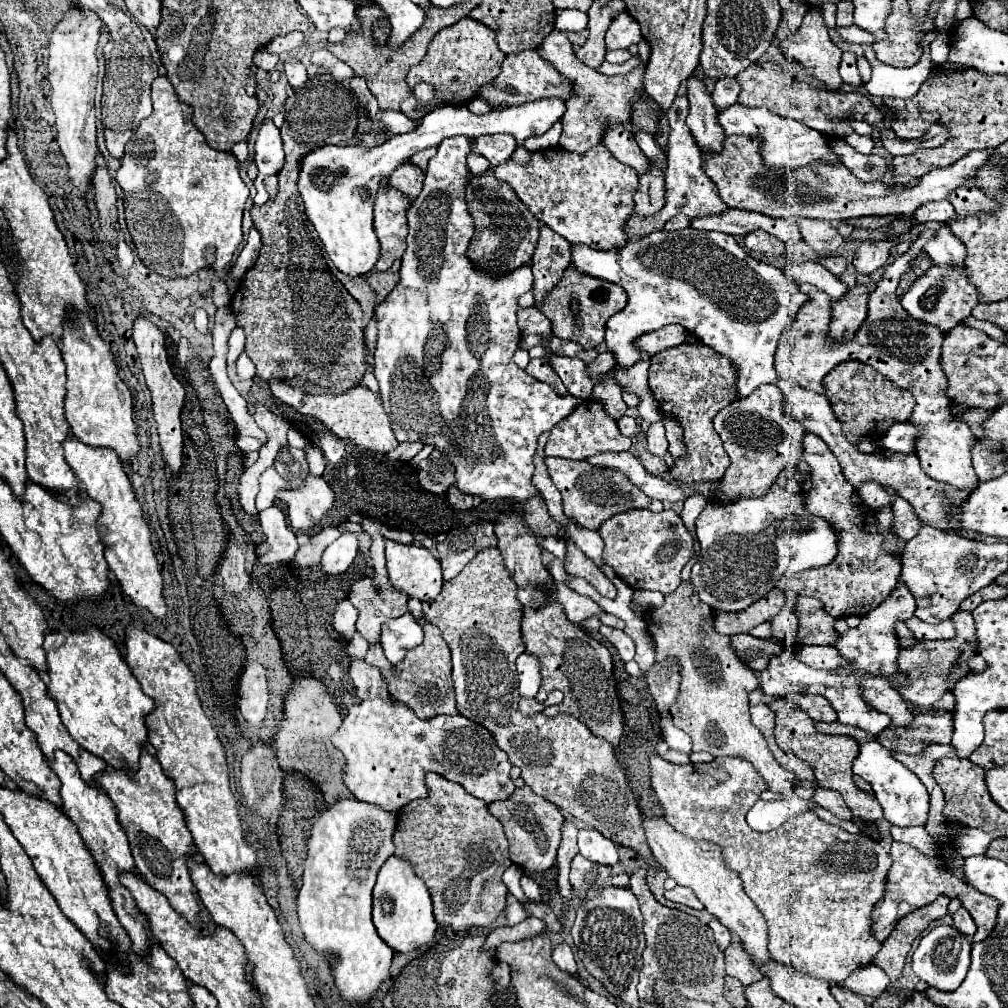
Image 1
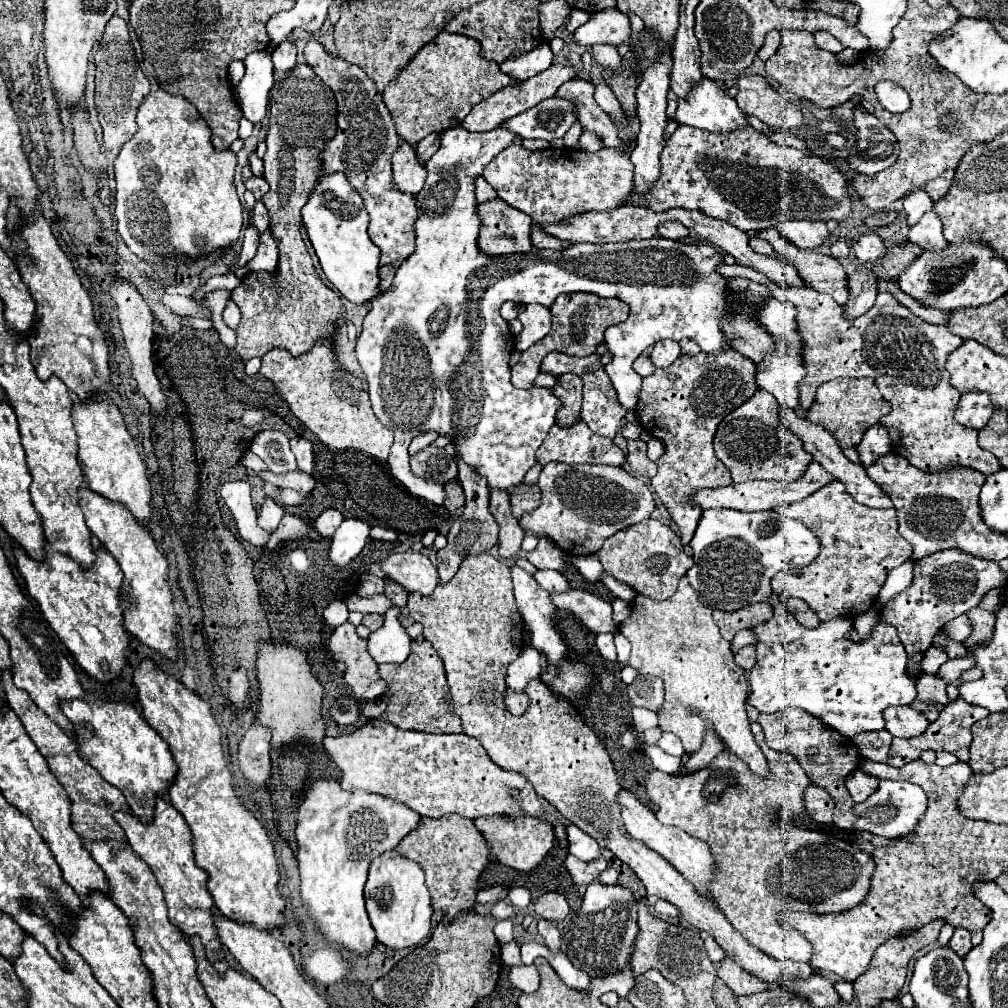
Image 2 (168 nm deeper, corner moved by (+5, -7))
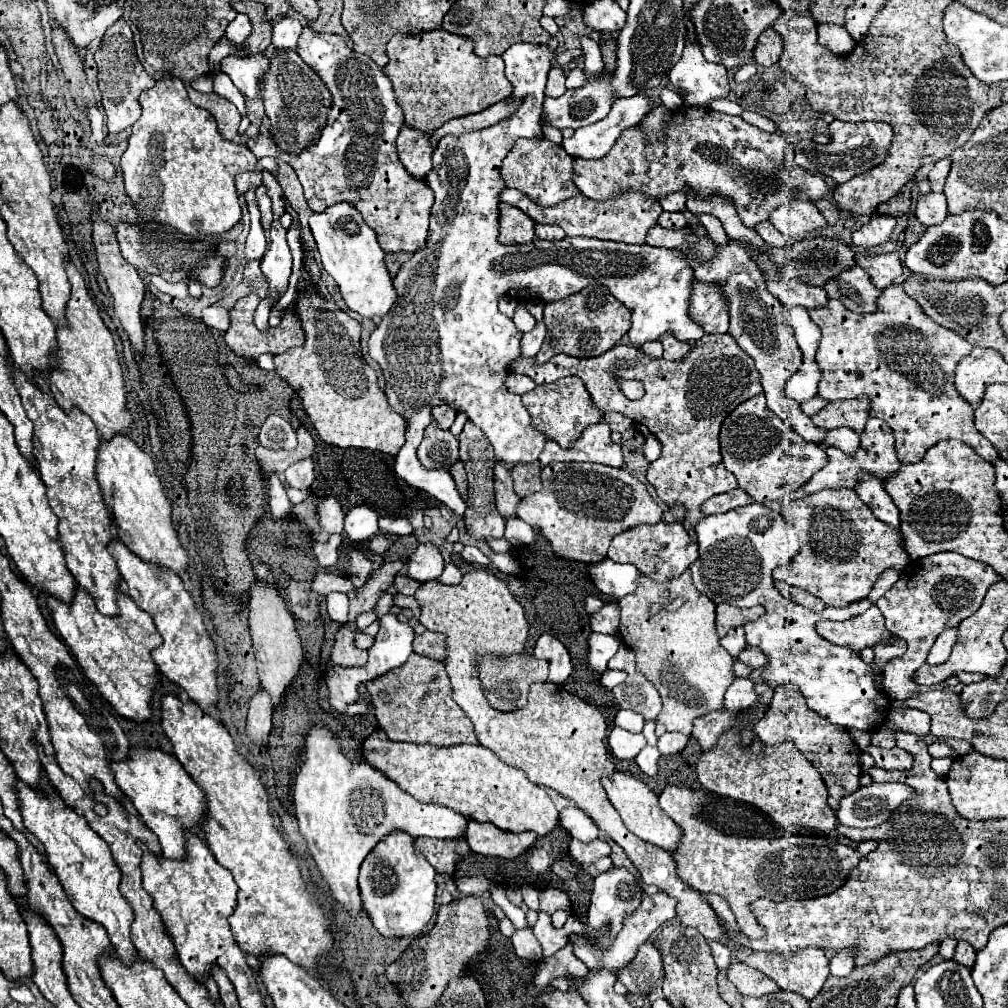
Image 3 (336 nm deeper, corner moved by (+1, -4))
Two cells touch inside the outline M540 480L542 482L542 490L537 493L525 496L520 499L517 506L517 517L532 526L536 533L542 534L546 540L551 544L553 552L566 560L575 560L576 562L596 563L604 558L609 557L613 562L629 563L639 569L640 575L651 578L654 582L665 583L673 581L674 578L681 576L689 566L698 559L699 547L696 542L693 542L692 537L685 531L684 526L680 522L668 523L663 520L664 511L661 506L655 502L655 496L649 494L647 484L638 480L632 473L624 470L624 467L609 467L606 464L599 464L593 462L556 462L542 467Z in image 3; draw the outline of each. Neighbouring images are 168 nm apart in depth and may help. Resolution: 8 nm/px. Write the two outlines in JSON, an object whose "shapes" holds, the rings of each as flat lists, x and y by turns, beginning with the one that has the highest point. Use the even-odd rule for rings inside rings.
{"shapes":[[[556,462,542,467,540,480,542,490,520,499,517,517,532,526,551,544,553,552,566,560,596,563,607,557,612,537,634,528,638,524,655,524,662,521,664,511,649,494,647,484,638,480,624,467,609,467,593,462]],[[664,520,655,524,638,524,612,537,607,557,613,562,629,563,639,569,640,575,654,582,665,583,681,576,698,559,699,547,680,522]]]}

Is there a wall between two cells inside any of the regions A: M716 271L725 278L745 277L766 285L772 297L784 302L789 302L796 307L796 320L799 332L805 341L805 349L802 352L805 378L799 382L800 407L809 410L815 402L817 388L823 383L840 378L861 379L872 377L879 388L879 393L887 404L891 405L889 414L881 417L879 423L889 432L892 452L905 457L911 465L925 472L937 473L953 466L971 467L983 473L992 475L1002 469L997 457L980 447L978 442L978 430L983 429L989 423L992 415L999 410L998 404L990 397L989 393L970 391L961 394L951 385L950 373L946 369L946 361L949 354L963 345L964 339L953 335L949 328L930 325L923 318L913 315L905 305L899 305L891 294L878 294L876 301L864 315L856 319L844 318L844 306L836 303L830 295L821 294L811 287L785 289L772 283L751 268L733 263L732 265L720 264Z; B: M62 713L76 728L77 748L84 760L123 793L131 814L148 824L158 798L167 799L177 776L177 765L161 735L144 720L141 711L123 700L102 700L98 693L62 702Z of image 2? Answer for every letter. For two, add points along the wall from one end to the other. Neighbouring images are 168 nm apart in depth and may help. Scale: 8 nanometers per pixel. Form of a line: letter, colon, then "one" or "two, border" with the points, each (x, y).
A: two, border (962, 394), (957, 402), (953, 417), (964, 426), (977, 430)
B: one

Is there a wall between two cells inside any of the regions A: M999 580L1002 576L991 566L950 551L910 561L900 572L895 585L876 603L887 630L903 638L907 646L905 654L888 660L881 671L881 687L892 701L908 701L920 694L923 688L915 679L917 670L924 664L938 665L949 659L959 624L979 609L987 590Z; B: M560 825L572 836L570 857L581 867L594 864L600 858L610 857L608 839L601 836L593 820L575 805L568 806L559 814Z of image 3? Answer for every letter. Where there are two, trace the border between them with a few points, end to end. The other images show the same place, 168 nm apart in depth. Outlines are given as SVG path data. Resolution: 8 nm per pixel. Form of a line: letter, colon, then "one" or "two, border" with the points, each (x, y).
A: two, border (958, 627), (948, 627), (934, 640), (926, 654), (926, 663)
B: two, border (600, 836), (588, 843), (576, 838), (572, 839)

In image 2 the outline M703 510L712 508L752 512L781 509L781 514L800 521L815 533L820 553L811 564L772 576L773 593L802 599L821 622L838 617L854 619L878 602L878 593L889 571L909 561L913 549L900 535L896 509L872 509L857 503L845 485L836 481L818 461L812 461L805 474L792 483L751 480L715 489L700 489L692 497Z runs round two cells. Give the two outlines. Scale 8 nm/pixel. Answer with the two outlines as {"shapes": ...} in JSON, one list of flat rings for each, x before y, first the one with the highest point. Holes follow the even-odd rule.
{"shapes":[[[812,461,805,470,805,474,797,481,792,483,786,481,765,481,765,480,751,480,743,483,733,483,725,487,716,487,715,489,700,489,700,491,692,497,692,502,695,502,703,510,712,508,734,509,736,511,752,512,763,510,781,509,786,504,795,503,805,499,821,487,836,481,828,471,822,467,818,461]],[[840,481,828,483,801,501,786,504,782,507,781,514,794,521,800,521,807,529,813,531,819,541,820,553,811,564,772,576,772,592,780,597,802,599,808,603,821,622,829,622,838,617,854,619,860,616,860,613,869,610,869,607,878,602,878,593,889,571,909,561,913,554,911,544,899,533,896,509,872,509,872,507,861,505,849,495,845,485]]]}

